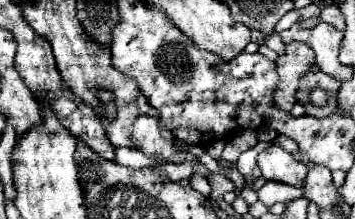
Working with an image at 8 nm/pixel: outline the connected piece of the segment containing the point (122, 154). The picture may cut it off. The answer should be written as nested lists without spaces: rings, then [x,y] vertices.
[[[115,148],[115,162],[121,164],[121,166],[129,166],[129,168],[143,168],[143,166],[163,164],[161,160],[159,162],[155,158],[151,160],[141,150],[131,150],[131,148]]]

